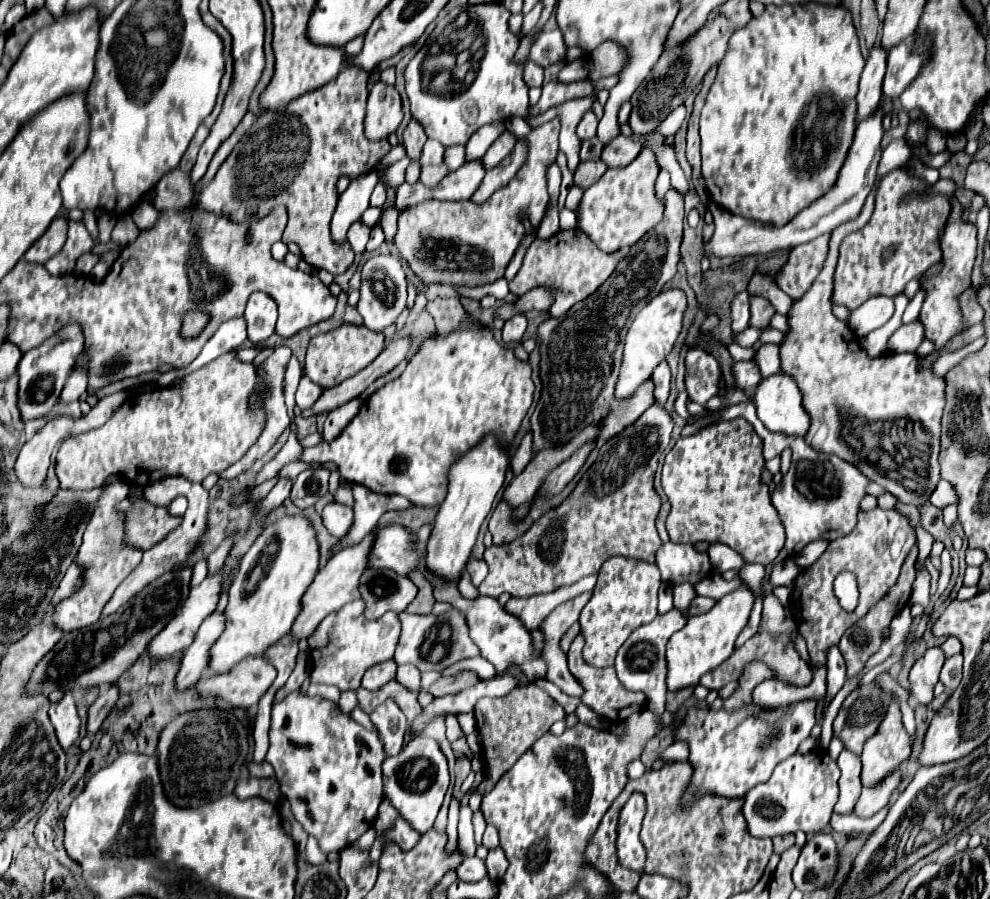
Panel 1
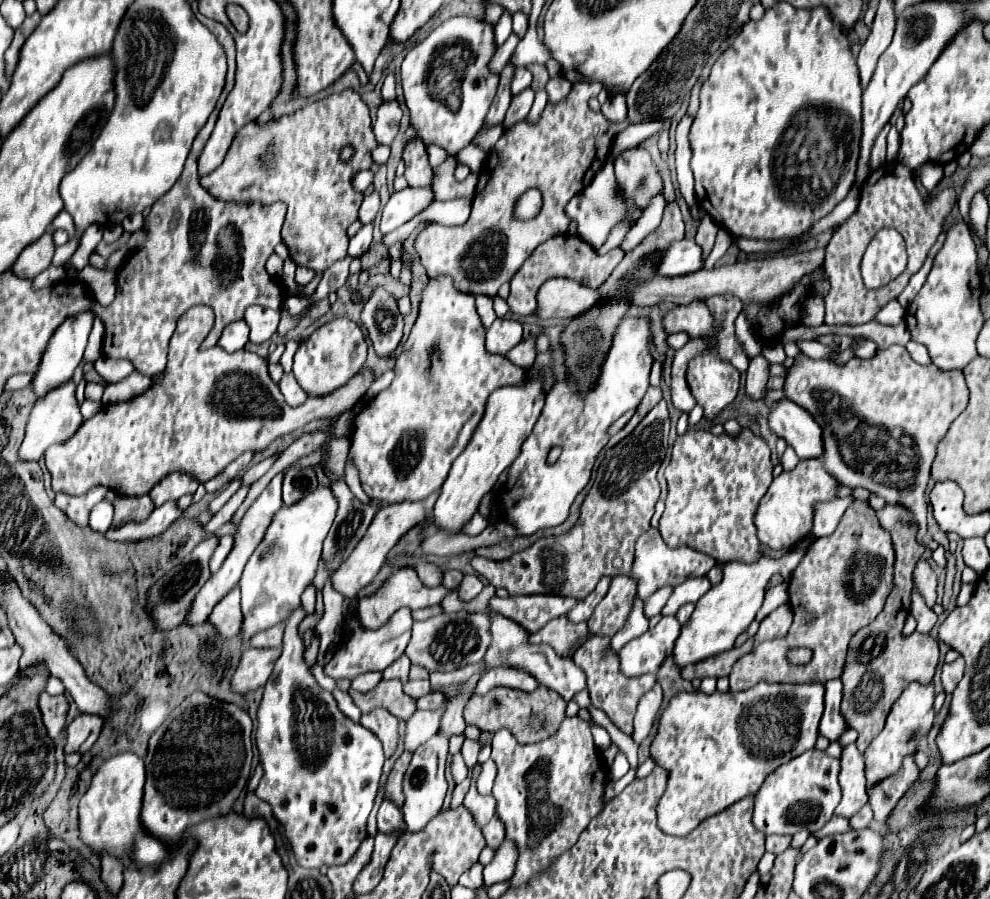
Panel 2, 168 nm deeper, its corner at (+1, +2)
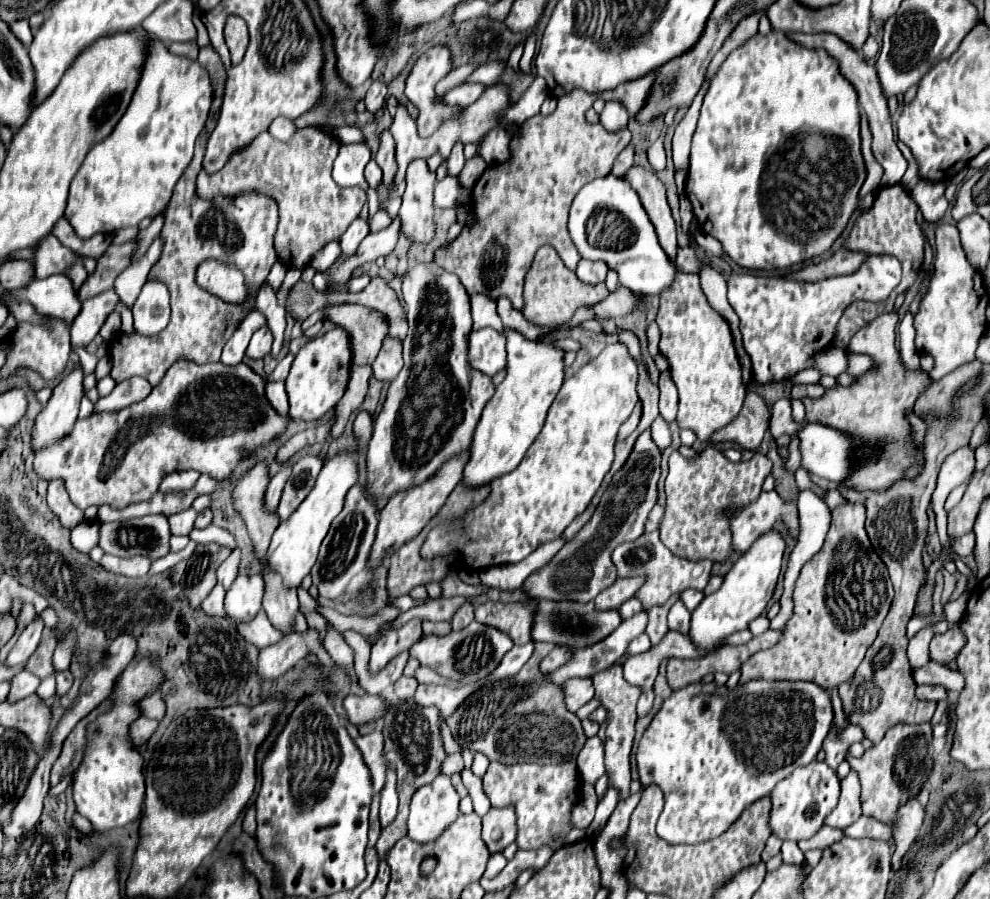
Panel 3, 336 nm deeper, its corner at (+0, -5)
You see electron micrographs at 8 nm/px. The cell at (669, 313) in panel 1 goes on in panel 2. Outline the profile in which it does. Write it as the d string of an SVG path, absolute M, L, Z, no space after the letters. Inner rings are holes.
M626 316L616 328L598 386L588 396L576 396L576 388L566 382L558 382L548 392L542 414L522 444L520 456L510 466L508 482L498 496L498 516L510 520L520 536L534 534L538 528L556 526L568 518L574 498L590 480L598 452L608 442L608 426L626 410L634 410L650 386L648 376L654 364L650 338L650 318ZM552 446L562 446L562 456L554 464L548 464L546 456Z

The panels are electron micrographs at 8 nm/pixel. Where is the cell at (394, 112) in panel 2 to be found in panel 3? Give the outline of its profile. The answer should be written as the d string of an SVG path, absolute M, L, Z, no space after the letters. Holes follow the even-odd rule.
M389 131L383 133L381 137L381 147L375 155L377 165L383 169L383 185L387 187L387 191L393 187L393 179L397 175L397 161L395 161L395 141L391 137Z

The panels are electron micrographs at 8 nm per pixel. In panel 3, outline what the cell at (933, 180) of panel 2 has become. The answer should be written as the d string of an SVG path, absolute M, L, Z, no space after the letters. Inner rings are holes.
M923 179L913 189L911 197L917 203L927 223L937 223L945 215L947 201L943 193L945 193L945 183L933 183L933 181L923 181Z

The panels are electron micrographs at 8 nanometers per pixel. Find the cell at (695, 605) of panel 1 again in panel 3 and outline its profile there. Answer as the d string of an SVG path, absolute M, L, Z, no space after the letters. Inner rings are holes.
M677 601L671 609L669 609L669 629L675 629L675 631L681 631L681 633L687 633L689 631L689 621L691 621L691 613L685 609L683 601Z

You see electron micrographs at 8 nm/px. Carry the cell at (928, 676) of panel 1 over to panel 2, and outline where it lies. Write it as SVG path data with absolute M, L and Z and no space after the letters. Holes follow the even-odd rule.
M934 682L932 684L908 684L908 688L900 694L900 698L894 702L884 730L872 740L868 746L864 760L866 760L866 780L868 786L880 782L882 778L898 772L902 758L908 754L914 754L918 748L918 742L922 736L928 734L932 722L934 722Z

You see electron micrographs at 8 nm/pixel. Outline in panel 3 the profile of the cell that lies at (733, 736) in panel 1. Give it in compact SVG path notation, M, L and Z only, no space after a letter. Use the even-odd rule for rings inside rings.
M751 679L735 689L691 683L673 691L645 729L635 753L641 785L657 785L665 797L657 835L669 843L703 843L719 837L751 803L769 795L781 779L817 757L831 721L829 693L809 681Z

